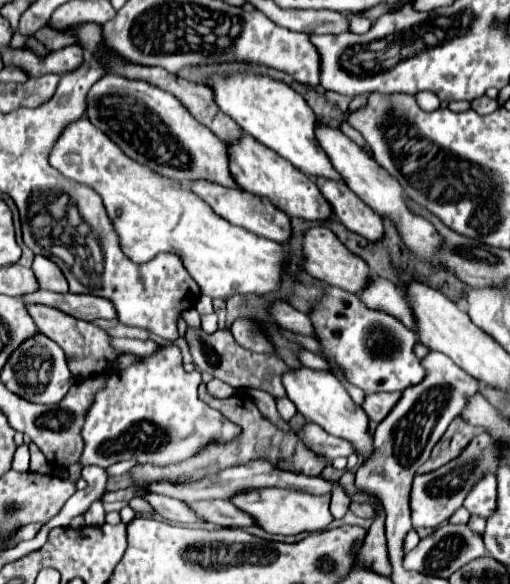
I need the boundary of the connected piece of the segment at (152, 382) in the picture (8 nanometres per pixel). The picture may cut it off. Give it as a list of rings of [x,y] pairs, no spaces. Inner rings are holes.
[[[165,346],[157,354],[145,356],[141,364],[129,366],[123,372],[109,370],[105,388],[97,392],[95,402],[87,412],[81,466],[97,464],[107,468],[121,460],[169,466],[189,460],[209,444],[235,440],[241,434],[241,428],[205,404],[197,394],[197,384],[201,384],[201,374],[187,374],[183,370],[177,346]]]

